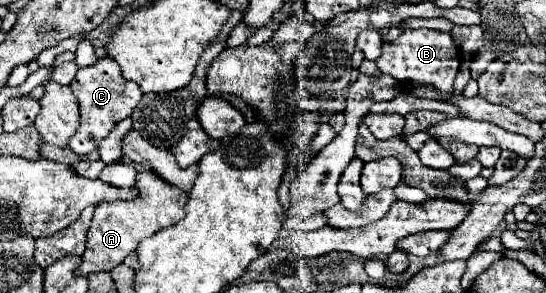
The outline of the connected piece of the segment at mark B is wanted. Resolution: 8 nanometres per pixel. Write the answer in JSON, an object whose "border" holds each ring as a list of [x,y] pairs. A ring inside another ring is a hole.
{"border":[[[415,29],[403,31],[395,41],[383,43],[383,53],[375,61],[383,73],[391,73],[399,83],[407,85],[433,85],[441,93],[453,91],[455,77],[461,65],[461,53],[453,43],[451,33],[433,31],[433,29]]]}

